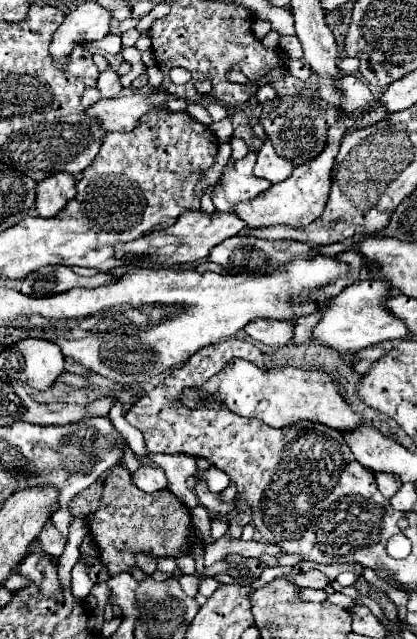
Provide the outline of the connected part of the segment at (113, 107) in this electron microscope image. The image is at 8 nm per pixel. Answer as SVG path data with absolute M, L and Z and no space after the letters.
M152 90L148 94L138 92L120 98L102 98L90 106L90 116L102 122L108 132L130 132L140 124L140 118L150 110L168 110L168 92Z

